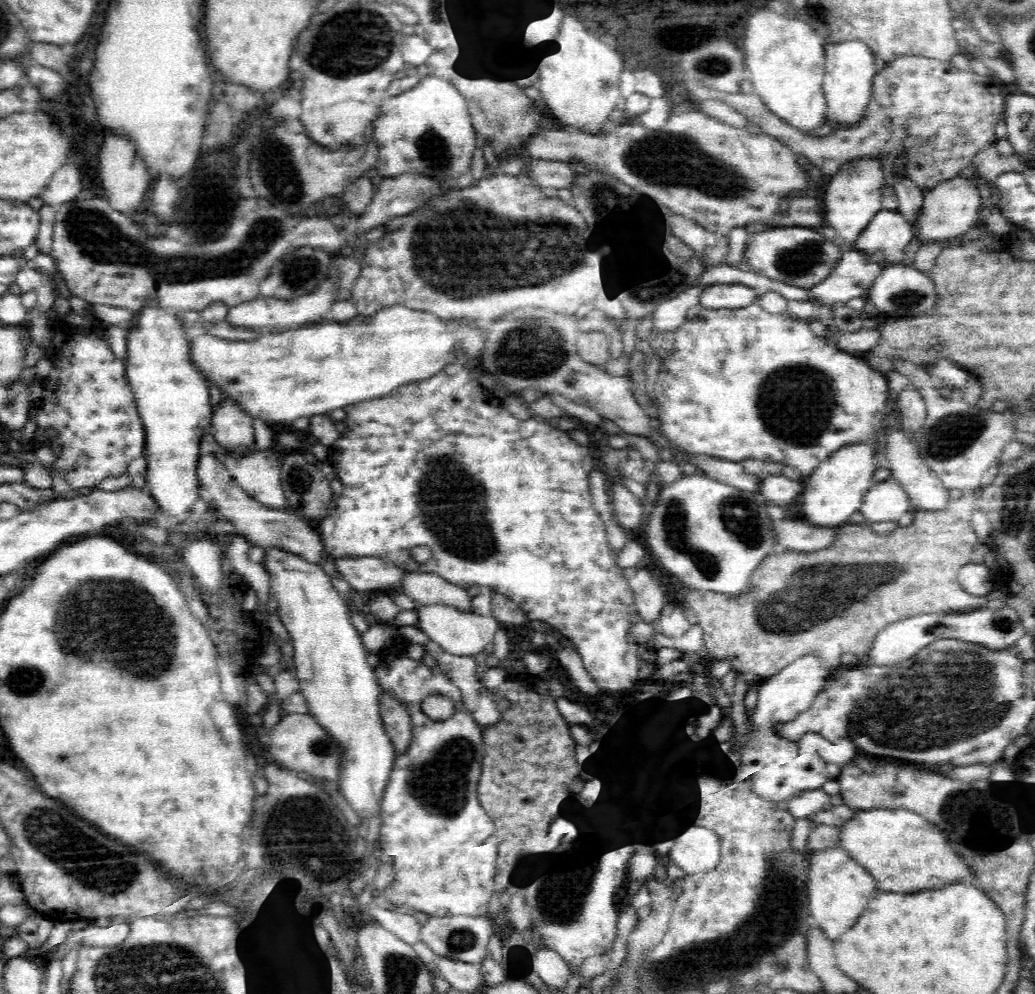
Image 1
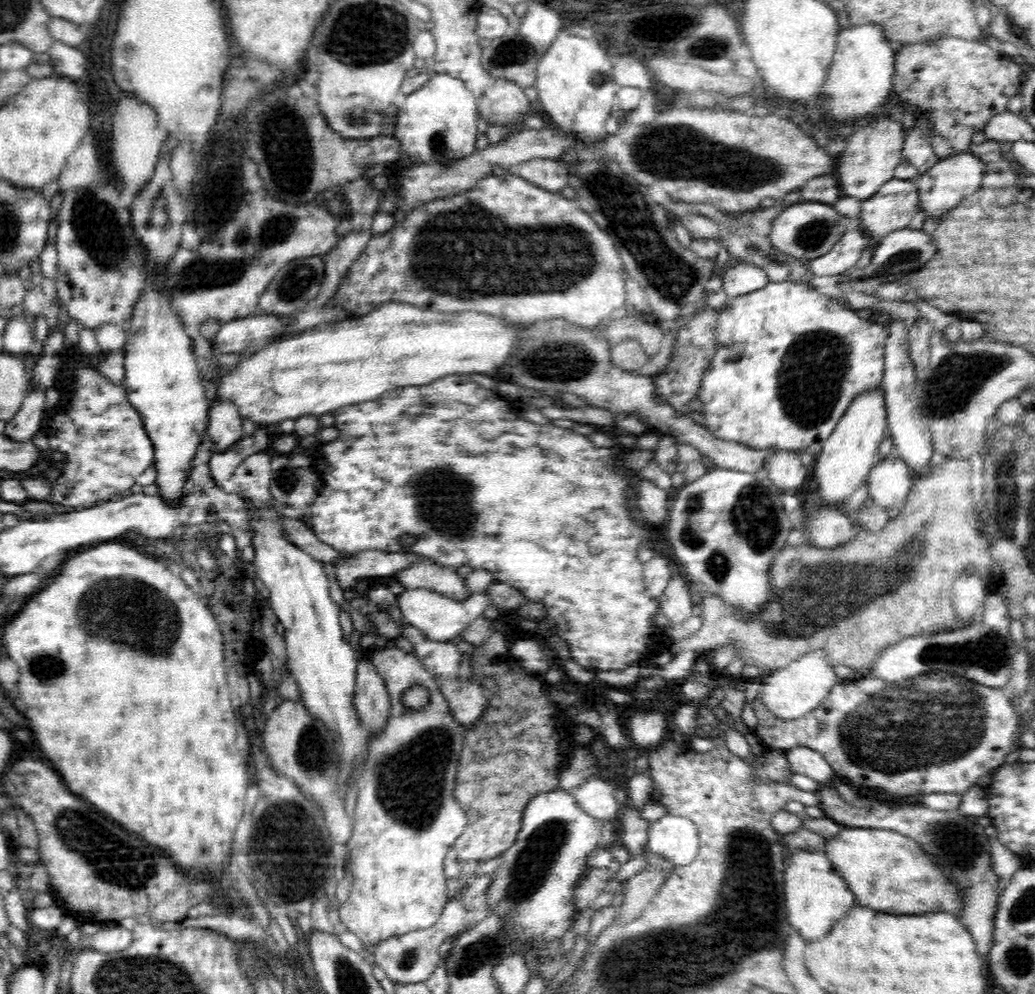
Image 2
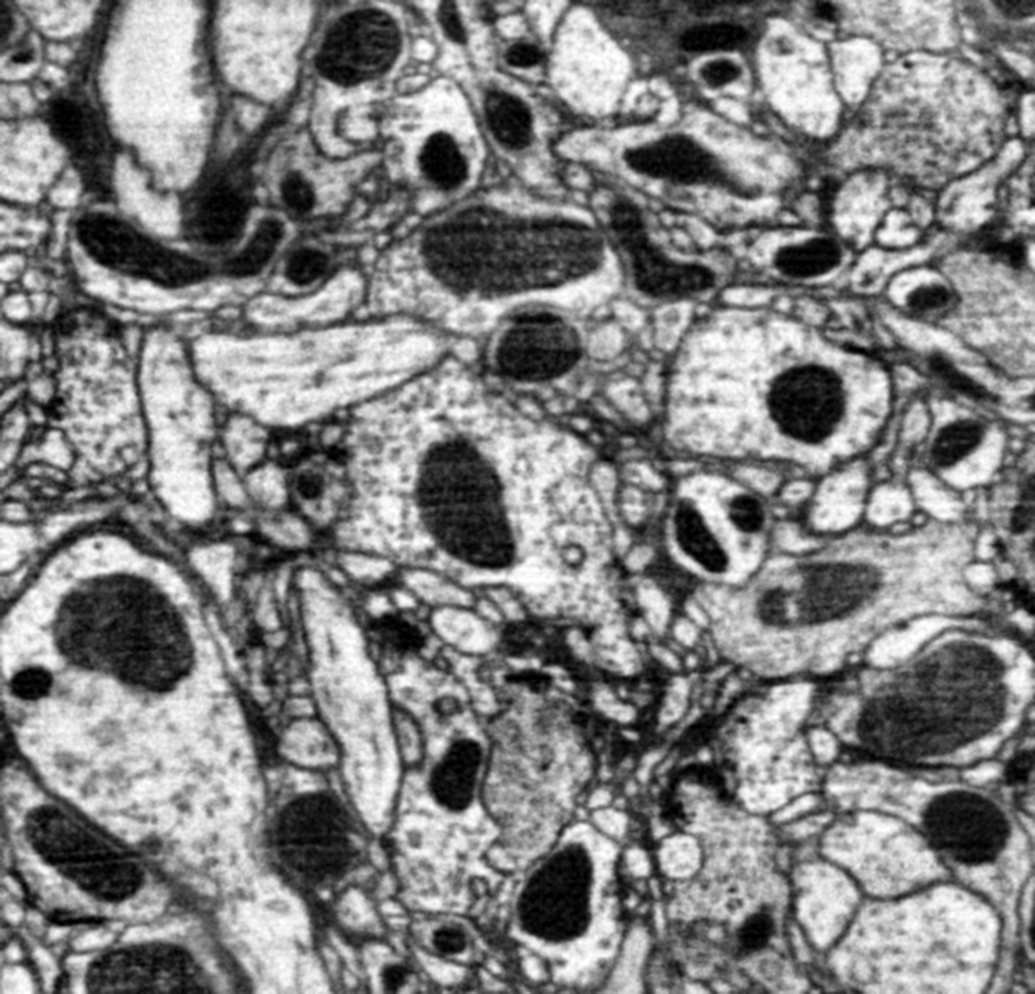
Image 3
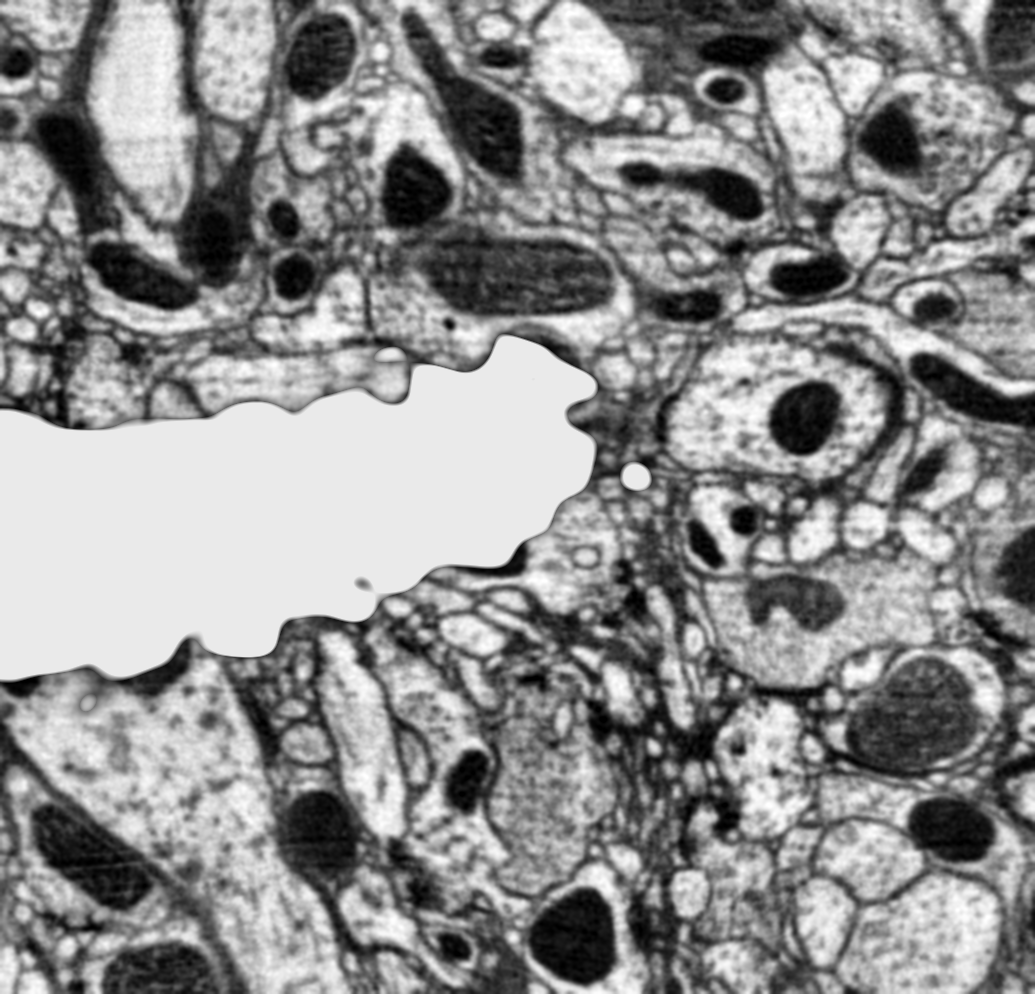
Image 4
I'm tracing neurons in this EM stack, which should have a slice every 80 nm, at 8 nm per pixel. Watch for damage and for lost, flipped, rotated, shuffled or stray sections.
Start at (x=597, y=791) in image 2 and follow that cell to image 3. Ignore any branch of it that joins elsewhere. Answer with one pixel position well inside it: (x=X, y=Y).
(x=614, y=822)

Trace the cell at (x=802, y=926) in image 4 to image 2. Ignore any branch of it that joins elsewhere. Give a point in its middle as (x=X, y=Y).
(x=816, y=894)

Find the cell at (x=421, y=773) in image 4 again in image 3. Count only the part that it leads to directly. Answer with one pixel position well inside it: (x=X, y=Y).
(x=409, y=736)

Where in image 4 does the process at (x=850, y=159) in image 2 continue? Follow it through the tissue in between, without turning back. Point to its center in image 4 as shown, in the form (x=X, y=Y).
(x=858, y=228)

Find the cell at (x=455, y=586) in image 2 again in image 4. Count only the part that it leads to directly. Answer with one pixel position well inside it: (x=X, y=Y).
(x=437, y=598)

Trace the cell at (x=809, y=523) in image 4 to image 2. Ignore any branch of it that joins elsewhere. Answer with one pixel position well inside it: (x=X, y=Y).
(x=850, y=453)

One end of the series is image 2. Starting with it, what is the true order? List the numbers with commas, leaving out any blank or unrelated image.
2, 1, 3, 4

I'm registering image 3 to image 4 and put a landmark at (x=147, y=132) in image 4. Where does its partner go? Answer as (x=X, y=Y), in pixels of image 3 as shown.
(x=158, y=118)

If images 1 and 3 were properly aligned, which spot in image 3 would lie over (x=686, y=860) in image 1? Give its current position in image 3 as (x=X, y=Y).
(x=677, y=862)

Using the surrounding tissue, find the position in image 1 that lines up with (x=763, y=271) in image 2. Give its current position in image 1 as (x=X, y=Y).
(x=743, y=288)

